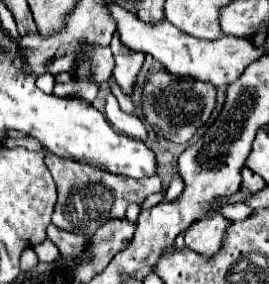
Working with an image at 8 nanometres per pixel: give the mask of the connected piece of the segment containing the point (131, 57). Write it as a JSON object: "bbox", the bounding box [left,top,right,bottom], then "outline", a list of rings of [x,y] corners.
{"bbox":[110,36,144,96],"outline":[[[116,36],[112,38],[110,48],[112,48],[112,54],[116,58],[114,78],[116,78],[118,86],[122,88],[122,92],[126,96],[132,96],[132,90],[134,90],[134,84],[136,84],[136,78],[138,78],[138,72],[142,70],[142,64],[144,64],[144,54],[126,50]]]}

